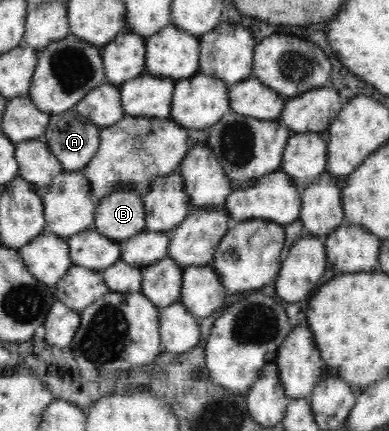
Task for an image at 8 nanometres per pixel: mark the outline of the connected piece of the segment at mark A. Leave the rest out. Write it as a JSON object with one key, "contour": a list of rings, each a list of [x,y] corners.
{"contour":[[[75,108],[61,114],[52,114],[44,139],[52,154],[60,160],[65,170],[82,170],[86,167],[100,148],[101,127],[88,118],[80,115]]]}

